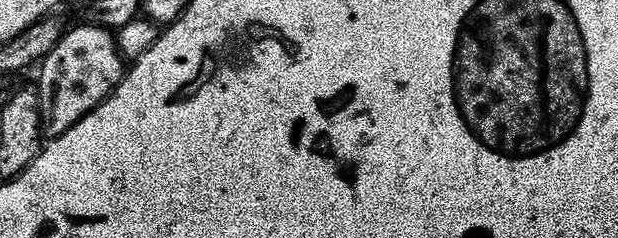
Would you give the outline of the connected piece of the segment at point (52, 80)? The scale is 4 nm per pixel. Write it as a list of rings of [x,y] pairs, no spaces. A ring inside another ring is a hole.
[[[84,21],[78,23],[78,27],[71,28],[70,26],[64,32],[55,47],[39,63],[41,72],[37,75],[35,90],[41,106],[41,133],[42,136],[49,139],[59,137],[59,133],[71,129],[71,125],[75,125],[75,121],[79,121],[87,113],[91,113],[91,109],[95,109],[95,105],[99,105],[117,88],[121,76],[127,70],[126,60],[122,59],[117,52],[117,41],[110,28],[96,27],[95,24]]]

